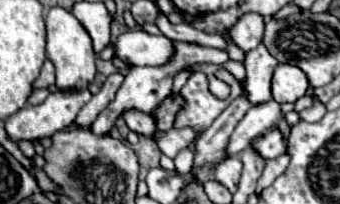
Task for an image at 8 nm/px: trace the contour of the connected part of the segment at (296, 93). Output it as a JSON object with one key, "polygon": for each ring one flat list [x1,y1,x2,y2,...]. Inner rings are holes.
{"polygon":[[279,64,275,68,275,74,273,74,273,98,279,102,279,104,287,104,287,102,297,102,309,88,309,82,307,82,307,76,291,66,291,64]]}

